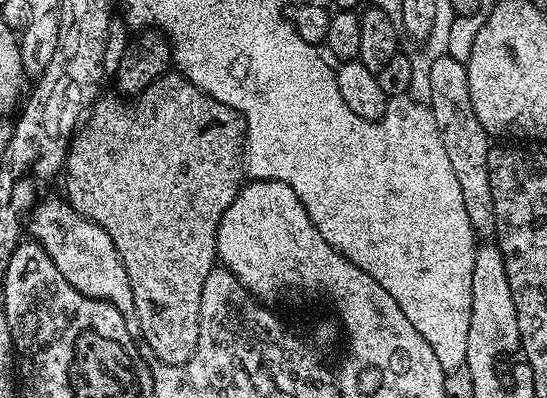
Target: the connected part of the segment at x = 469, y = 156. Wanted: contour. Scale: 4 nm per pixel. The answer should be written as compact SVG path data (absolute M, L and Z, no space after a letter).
M448 55L434 58L429 67L429 87L429 107L433 111L433 119L437 119L437 131L441 131L445 155L449 155L449 163L453 167L453 172L457 174L457 184L461 187L462 197L465 198L465 211L469 214L469 223L476 234L494 234L493 191L489 187L487 166L487 156L492 142L473 111L473 99L469 99L469 75L466 64Z

